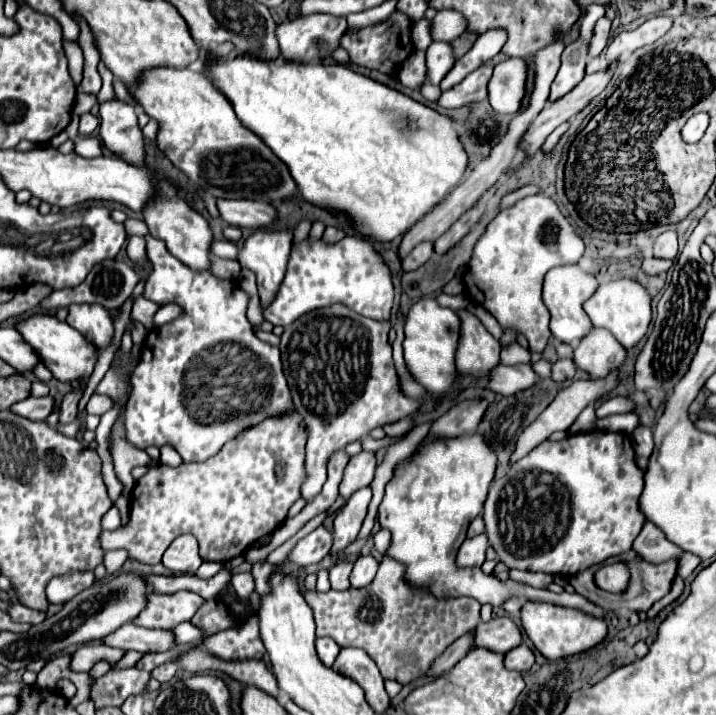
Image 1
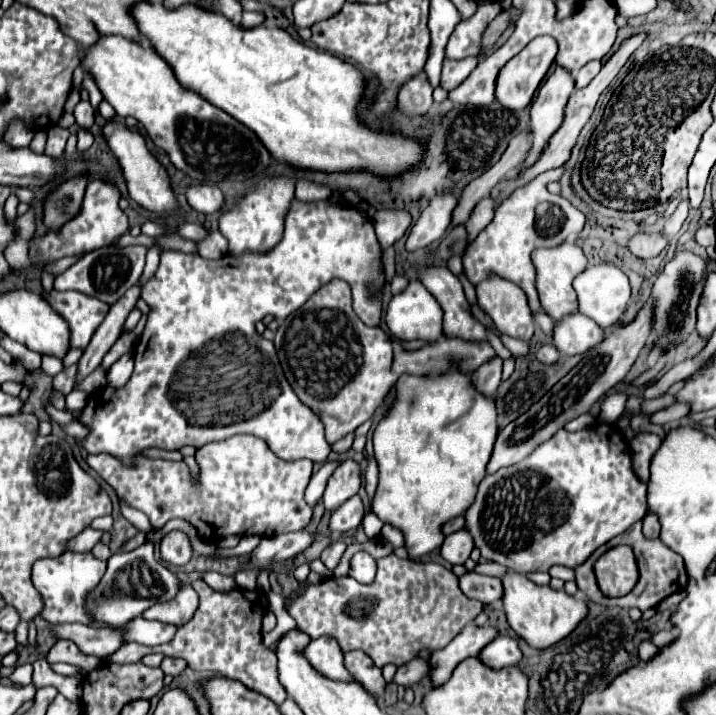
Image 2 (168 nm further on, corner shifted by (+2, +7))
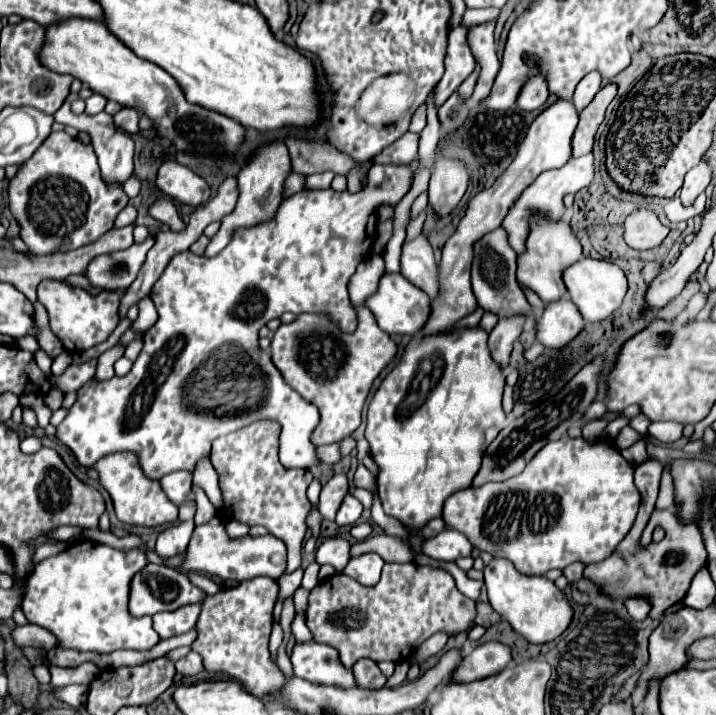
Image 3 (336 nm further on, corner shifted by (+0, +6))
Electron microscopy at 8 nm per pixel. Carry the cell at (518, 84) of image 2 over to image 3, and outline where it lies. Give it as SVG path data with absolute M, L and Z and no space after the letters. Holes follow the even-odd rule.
M533 74L533 78L525 80L525 86L521 86L521 94L517 96L517 108L521 110L535 110L539 108L549 96L549 88L545 82L545 74Z

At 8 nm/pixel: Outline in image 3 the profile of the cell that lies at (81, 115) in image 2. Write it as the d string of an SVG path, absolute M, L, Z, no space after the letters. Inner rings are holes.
M93 94L91 98L85 100L85 114L93 116L93 114L99 114L103 108L105 108L105 98L101 98L101 94Z

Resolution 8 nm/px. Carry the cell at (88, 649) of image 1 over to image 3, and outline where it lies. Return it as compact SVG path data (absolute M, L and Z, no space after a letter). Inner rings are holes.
M251 578L235 588L223 588L201 602L197 620L197 638L191 650L201 654L207 672L225 672L243 682L243 688L257 696L269 698L285 684L285 676L269 654L269 634L273 624L273 606L277 602L277 580Z

